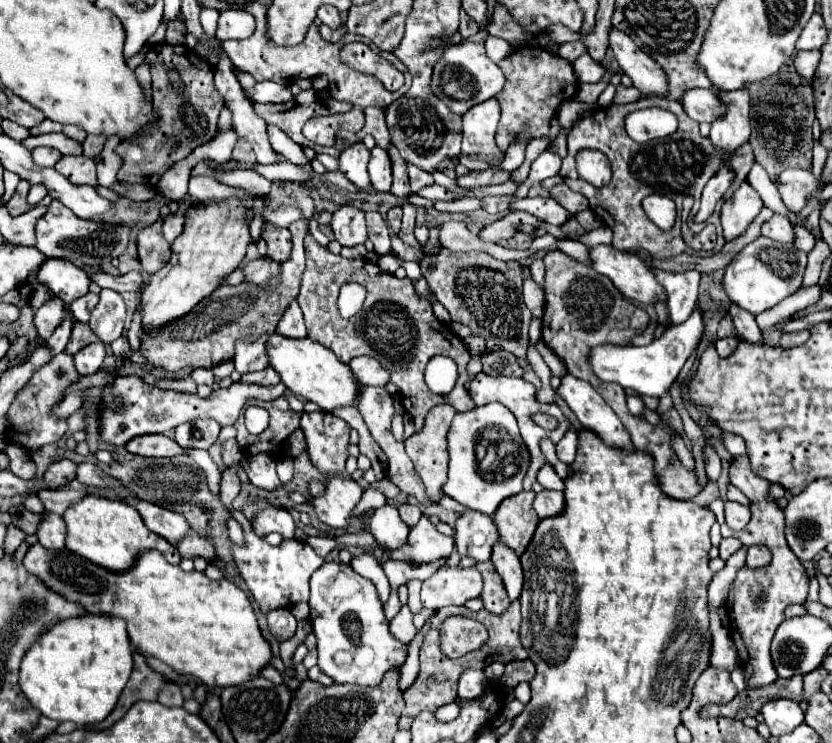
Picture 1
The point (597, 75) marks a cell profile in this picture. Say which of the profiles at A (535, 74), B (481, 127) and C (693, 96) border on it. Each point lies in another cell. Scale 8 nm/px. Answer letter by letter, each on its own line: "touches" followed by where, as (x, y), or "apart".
A: touches (574, 73)
B: apart
C: apart

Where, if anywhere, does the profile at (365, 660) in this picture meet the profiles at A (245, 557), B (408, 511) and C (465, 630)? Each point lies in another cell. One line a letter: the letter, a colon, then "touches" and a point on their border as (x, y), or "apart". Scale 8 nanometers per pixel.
A: touches (309, 581)
B: apart
C: apart

